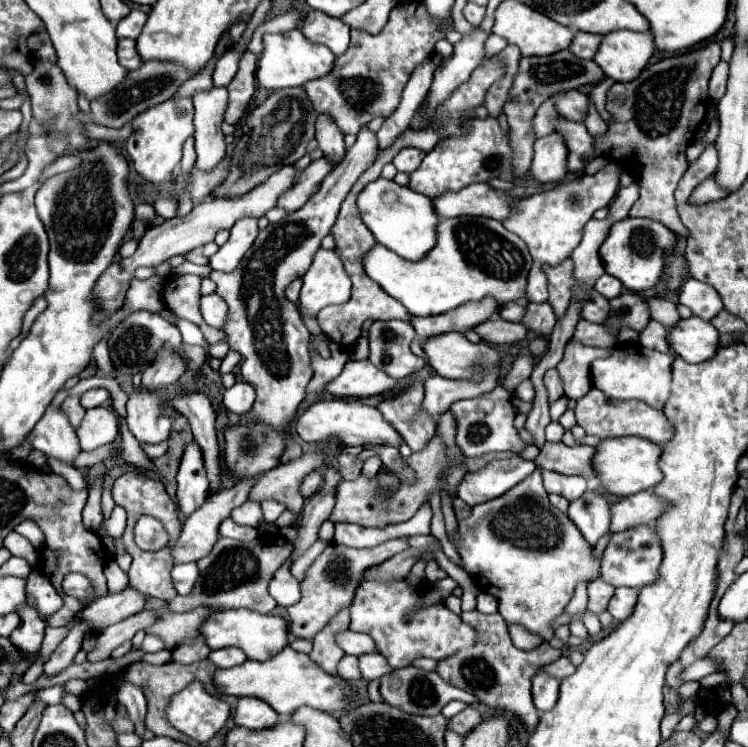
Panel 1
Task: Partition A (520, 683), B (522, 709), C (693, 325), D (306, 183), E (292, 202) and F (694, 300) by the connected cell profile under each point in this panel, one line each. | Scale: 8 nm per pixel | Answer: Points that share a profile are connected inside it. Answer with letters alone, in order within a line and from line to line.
A B
C
D E
F

